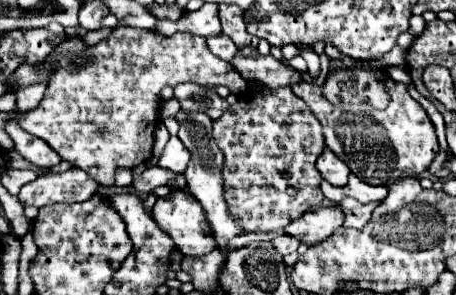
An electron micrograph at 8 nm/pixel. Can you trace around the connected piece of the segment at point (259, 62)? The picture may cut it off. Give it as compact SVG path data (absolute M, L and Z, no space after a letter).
M251 47L239 49L231 65L235 67L235 71L243 75L245 81L257 81L269 89L293 87L303 81L301 73L293 69L289 63L279 61L273 55L263 57L257 53L257 49L251 49Z

